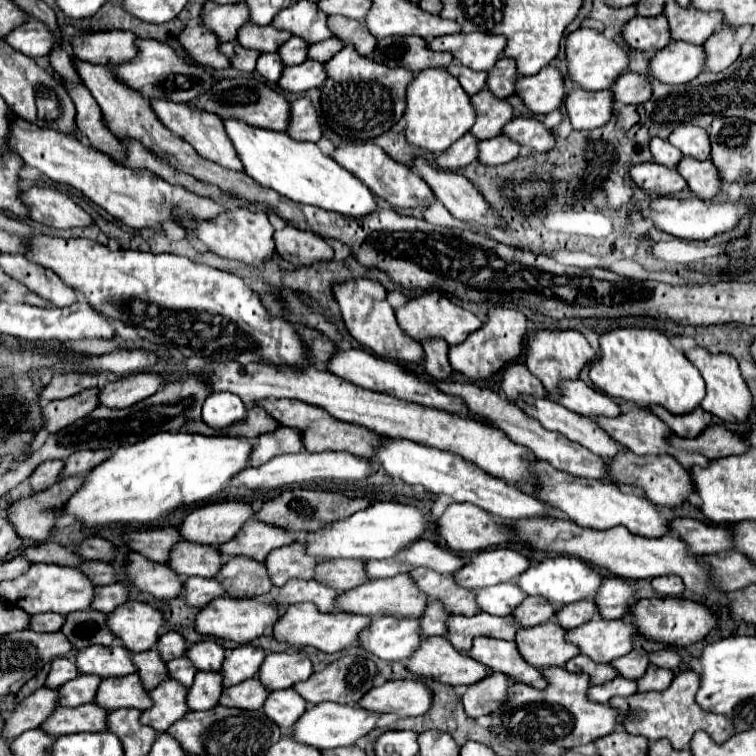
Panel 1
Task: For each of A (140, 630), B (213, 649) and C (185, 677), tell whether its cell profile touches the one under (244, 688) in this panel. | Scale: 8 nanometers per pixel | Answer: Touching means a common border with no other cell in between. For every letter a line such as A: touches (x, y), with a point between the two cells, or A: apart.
A: apart
B: apart
C: apart

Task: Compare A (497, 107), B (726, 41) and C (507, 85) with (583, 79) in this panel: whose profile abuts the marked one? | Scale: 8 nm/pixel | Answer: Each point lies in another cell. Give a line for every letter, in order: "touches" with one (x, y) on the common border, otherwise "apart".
A: apart
B: apart
C: apart

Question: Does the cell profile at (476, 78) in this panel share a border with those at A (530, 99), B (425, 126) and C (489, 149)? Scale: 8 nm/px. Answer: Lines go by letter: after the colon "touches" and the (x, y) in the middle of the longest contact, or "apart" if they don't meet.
A: apart
B: touches (458, 80)
C: apart

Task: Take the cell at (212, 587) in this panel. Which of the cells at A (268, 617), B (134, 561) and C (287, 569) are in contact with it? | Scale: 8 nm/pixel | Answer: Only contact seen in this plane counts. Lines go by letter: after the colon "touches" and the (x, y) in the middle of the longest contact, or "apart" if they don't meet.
A: touches (211, 601)
B: touches (183, 586)
C: apart

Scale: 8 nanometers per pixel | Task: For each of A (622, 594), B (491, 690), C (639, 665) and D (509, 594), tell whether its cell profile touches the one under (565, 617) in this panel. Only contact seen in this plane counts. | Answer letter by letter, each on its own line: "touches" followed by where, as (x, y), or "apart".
A: touches (596, 607)
B: apart
C: apart
D: apart

